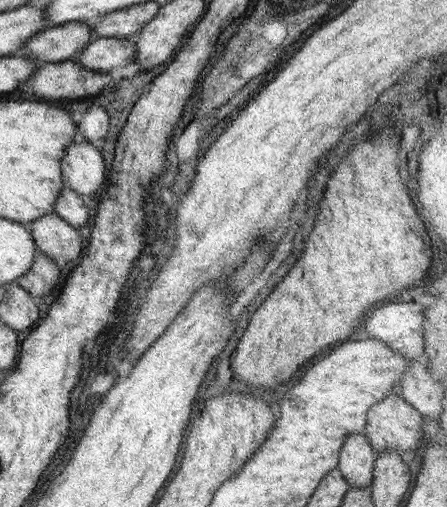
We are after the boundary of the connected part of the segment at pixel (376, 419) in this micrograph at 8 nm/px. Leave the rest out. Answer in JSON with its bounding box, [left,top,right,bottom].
[364,390,427,453]

